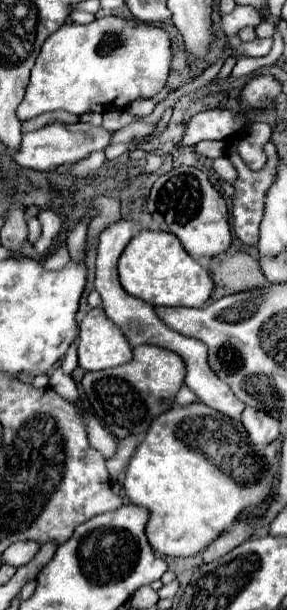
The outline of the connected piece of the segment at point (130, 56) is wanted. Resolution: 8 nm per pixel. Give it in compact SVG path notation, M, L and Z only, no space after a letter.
M104 17L88 25L66 23L46 39L16 117L26 121L58 109L74 115L106 113L106 105L108 111L126 109L132 101L156 97L164 89L170 59L170 37L158 25L122 17Z

